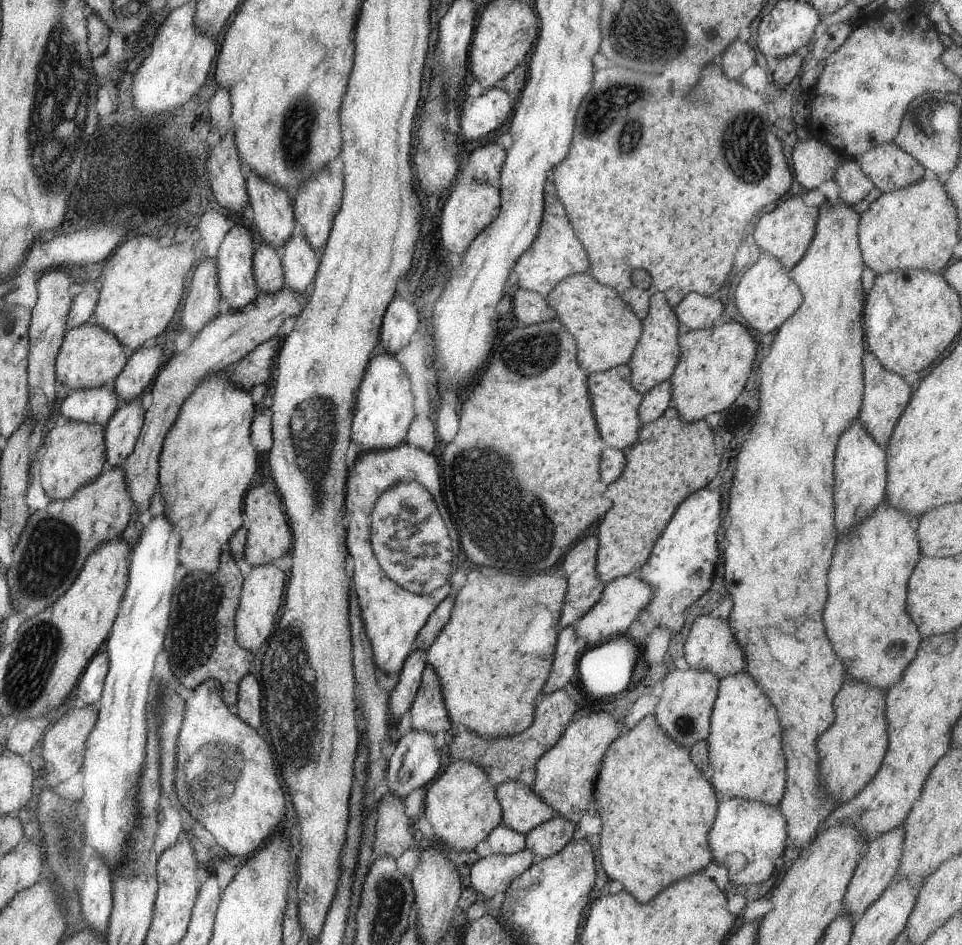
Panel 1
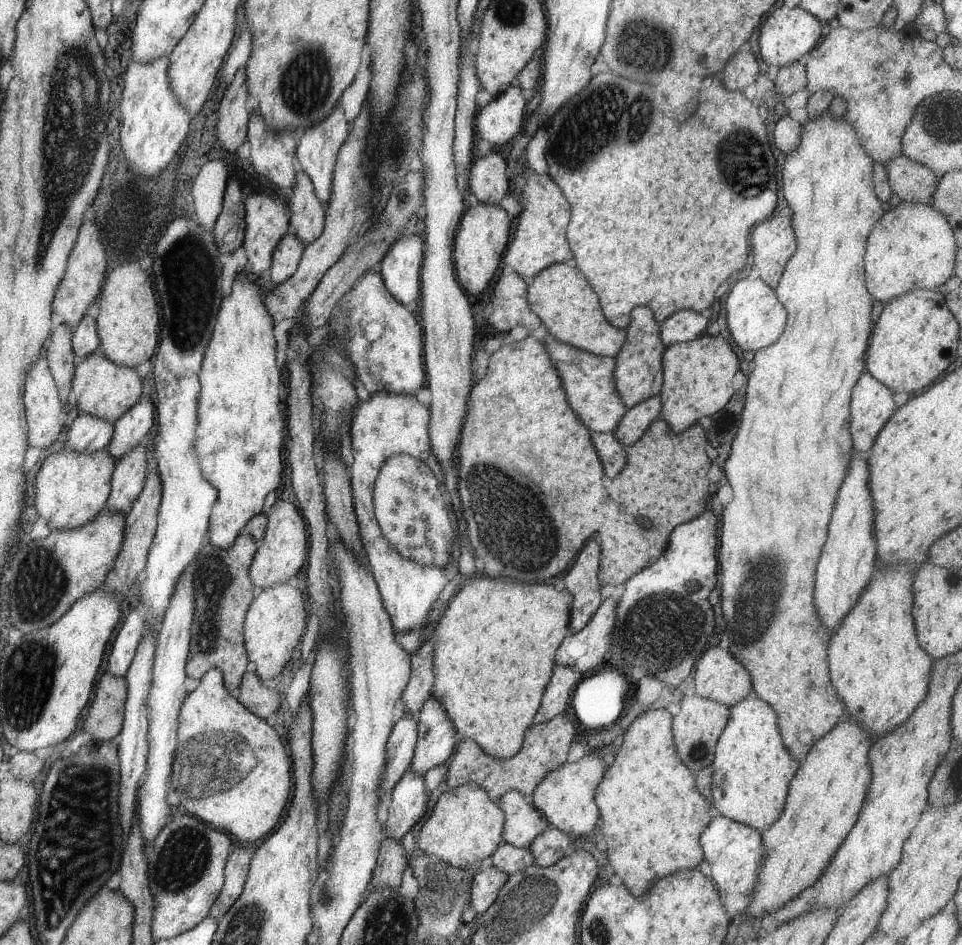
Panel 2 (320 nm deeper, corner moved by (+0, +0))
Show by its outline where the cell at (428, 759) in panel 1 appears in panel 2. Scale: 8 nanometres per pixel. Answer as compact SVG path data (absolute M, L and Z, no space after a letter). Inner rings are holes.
M408 769L391 792L388 819L383 824L388 837L400 841L414 824L418 824L426 814L429 794L424 786L424 777Z

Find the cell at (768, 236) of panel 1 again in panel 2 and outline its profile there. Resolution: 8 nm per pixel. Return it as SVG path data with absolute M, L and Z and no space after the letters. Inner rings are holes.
M774 216L772 222L759 223L752 229L750 238L752 260L760 272L759 278L775 290L785 264L796 250L790 216Z

